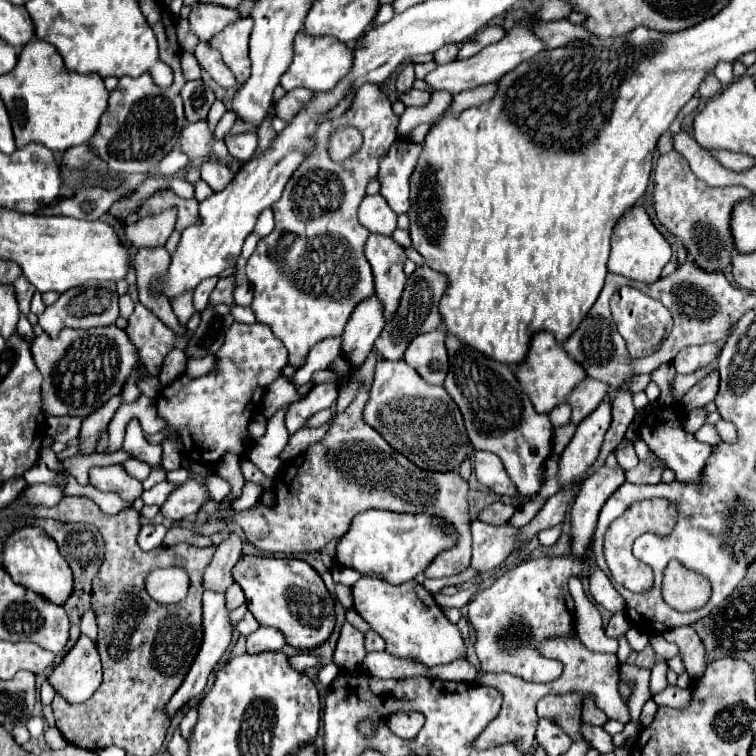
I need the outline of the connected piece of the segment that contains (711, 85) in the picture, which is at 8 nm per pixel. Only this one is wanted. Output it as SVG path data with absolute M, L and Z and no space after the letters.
M711 74L711 76L707 76L707 80L703 80L703 84L699 86L699 94L701 94L701 98L710 99L711 96L719 94L721 88L723 88L721 82Z

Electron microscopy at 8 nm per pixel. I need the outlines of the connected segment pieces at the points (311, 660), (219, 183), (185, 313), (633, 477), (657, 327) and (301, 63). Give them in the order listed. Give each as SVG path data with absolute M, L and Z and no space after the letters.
M303 652L303 654L297 654L297 656L291 658L291 666L293 666L295 670L299 670L299 672L303 672L303 670L307 670L307 668L313 668L313 666L319 666L319 664L321 664L321 662L319 662L319 656L309 654L309 652Z
M207 162L201 166L201 178L215 190L224 190L225 187L233 180L233 174L227 166L221 166L217 162Z
M185 292L183 296L177 296L177 298L171 302L173 312L175 312L175 316L177 316L177 320L179 320L179 324L181 324L183 328L187 326L189 318L195 314L195 308L193 308L193 302L191 302L191 294L193 294L193 292Z
M639 462L639 466L629 472L629 482L635 482L635 484L659 484L661 482L661 470L659 468L649 468L643 462Z
M629 286L615 292L615 296L611 298L611 312L621 336L627 342L627 350L631 358L643 358L657 352L661 342L667 338L669 328L673 326L671 312L661 302L655 302L651 296L645 296L641 290Z
M299 32L293 42L293 62L289 70L281 76L281 86L285 90L295 90L295 88L309 88L313 92L329 92L335 88L335 84L349 74L353 66L353 48L347 44L331 38L331 36L321 36L319 40L311 40L311 36L303 36Z

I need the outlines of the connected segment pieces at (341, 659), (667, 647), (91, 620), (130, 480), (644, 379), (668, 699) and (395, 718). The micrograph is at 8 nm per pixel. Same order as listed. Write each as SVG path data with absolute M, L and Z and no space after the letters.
M345 622L341 628L341 636L339 636L339 642L335 648L333 662L347 672L355 672L357 666L361 668L365 654L367 654L365 634L359 632L357 628L353 628L349 622Z
M653 634L653 636L649 638L649 644L651 644L653 652L655 652L657 656L665 658L665 660L669 660L669 658L673 658L673 656L677 656L677 654L679 654L679 648L677 648L675 644L667 642L661 634Z
M89 608L83 618L81 618L81 632L91 636L93 640L97 640L97 618L95 618L95 610Z
M121 464L105 466L105 468L91 468L89 472L91 484L103 492L115 492L121 498L133 502L141 496L143 486L139 480L129 476Z
M639 374L634 376L631 379L632 382L629 382L629 388L633 394L645 391L645 388L648 386L651 381L649 374Z
M665 688L663 692L659 692L659 694L655 694L653 696L653 700L659 704L659 706L671 706L671 708L683 708L683 706L687 706L689 704L689 700L691 700L691 690L687 688L687 690L683 690L683 688Z
M399 712L399 714L393 714L388 719L389 730L399 736L399 738L407 738L407 740L413 740L419 730L423 728L425 724L425 716L421 712Z

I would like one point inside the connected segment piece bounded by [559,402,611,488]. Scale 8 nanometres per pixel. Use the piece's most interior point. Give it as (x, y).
(583, 450)

